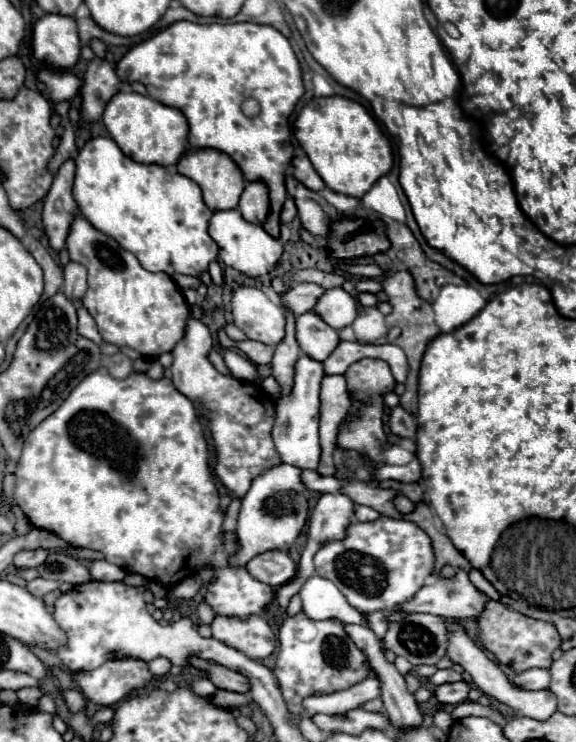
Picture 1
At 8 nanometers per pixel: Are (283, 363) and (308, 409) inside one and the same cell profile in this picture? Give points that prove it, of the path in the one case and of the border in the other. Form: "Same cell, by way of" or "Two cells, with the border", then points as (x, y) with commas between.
Two cells, with the border (280, 395), (291, 391), (295, 363), (302, 352)

